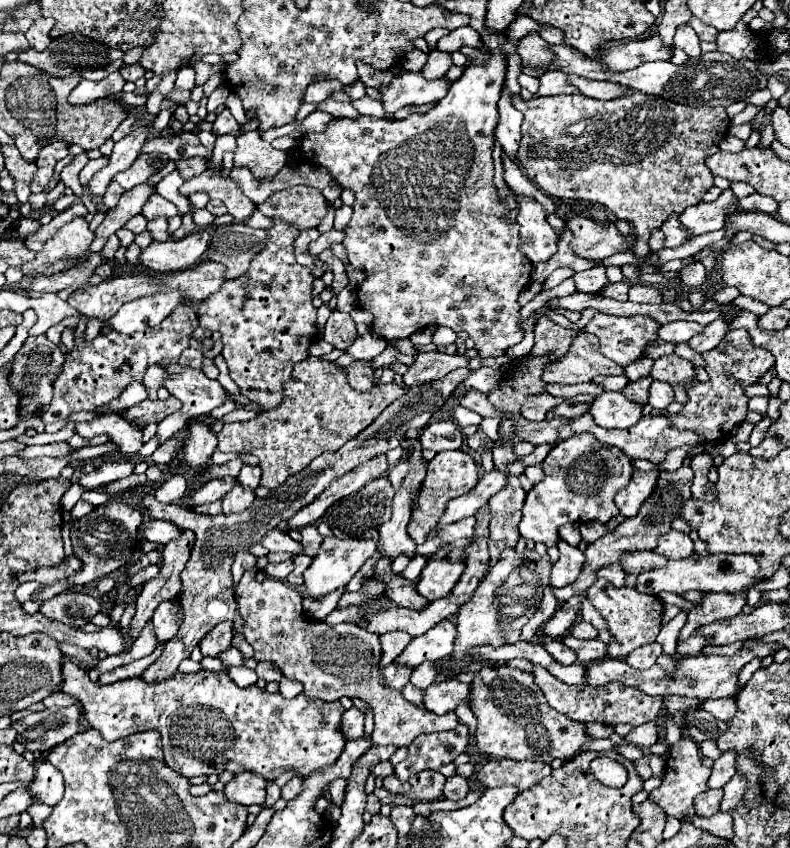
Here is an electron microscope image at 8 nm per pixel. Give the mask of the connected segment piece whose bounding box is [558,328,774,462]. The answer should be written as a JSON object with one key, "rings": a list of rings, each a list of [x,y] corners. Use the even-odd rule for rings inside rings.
{"rings":[[[744,328],[728,332],[728,336],[712,350],[702,352],[704,358],[704,368],[710,374],[708,382],[692,382],[686,390],[688,402],[682,406],[682,410],[674,416],[642,416],[638,424],[626,430],[610,430],[610,428],[600,428],[592,420],[590,412],[584,412],[582,416],[576,416],[562,424],[558,428],[558,438],[568,440],[574,434],[590,432],[598,442],[616,446],[620,448],[626,456],[630,458],[644,458],[650,462],[662,462],[666,452],[682,446],[682,444],[716,444],[716,442],[726,442],[734,428],[740,426],[740,422],[746,420],[748,412],[748,396],[744,394],[744,388],[758,382],[764,372],[768,372],[774,366],[774,356],[766,348],[754,346],[750,334]]]}

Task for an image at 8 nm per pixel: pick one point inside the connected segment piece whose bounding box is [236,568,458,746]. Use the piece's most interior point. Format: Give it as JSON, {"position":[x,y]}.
{"position":[348,664]}

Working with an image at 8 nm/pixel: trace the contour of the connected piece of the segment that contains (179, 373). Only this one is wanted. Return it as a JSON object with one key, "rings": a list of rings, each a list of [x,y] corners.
{"rings":[[[174,362],[174,364],[168,364],[168,366],[164,366],[164,368],[168,370],[170,376],[162,382],[162,386],[164,386],[172,396],[176,396],[176,398],[182,402],[182,408],[180,408],[178,412],[166,416],[166,418],[158,424],[158,430],[156,430],[158,444],[164,444],[164,442],[168,442],[170,438],[174,438],[180,430],[186,428],[186,424],[188,424],[192,418],[198,418],[198,416],[202,416],[202,414],[210,414],[212,408],[220,406],[220,404],[226,400],[226,396],[228,396],[228,392],[226,392],[216,380],[206,378],[202,370],[186,368],[186,366],[180,366],[180,364],[176,364],[176,362]]]}

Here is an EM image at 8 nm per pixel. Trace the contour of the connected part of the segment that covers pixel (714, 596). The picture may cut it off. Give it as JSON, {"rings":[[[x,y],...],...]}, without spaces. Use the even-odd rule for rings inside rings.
{"rings":[[[704,592],[702,602],[696,604],[688,612],[688,622],[684,624],[680,632],[680,640],[688,638],[696,628],[710,624],[712,620],[720,618],[732,618],[742,612],[746,606],[746,592],[730,594],[730,592]]]}

